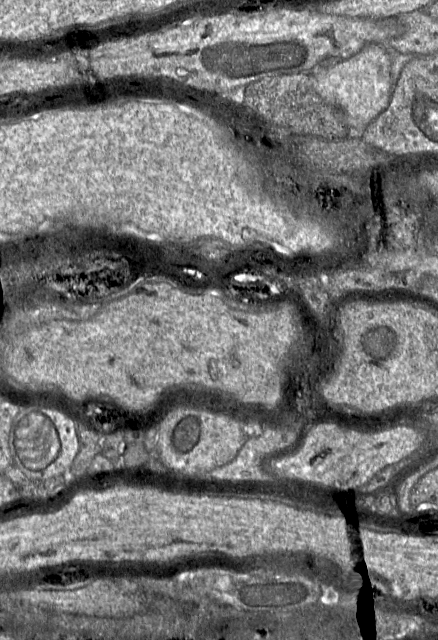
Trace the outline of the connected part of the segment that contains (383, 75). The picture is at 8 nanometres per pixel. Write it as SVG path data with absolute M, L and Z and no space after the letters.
M377 43L366 44L357 54L345 60L325 60L316 65L313 74L313 87L320 97L330 105L340 108L348 117L348 124L356 130L364 130L390 104L392 96L391 61L386 46Z

